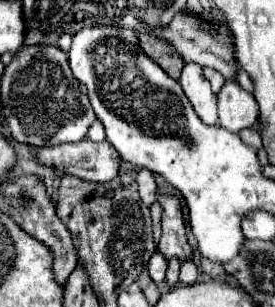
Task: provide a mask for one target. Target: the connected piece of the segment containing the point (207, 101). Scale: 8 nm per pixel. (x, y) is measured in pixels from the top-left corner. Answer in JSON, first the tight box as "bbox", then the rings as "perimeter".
{"bbox":[179,63,217,125],"perimeter":[[[185,63],[179,83],[191,101],[195,113],[201,117],[203,123],[215,125],[217,123],[217,97],[211,91],[209,81],[203,75],[203,67],[191,63]]]}

